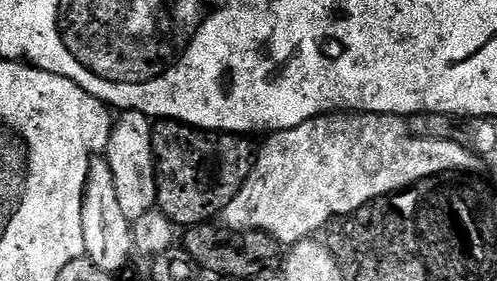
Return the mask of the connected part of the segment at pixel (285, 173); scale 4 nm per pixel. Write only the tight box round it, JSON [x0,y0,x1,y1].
[221,112,480,246]

